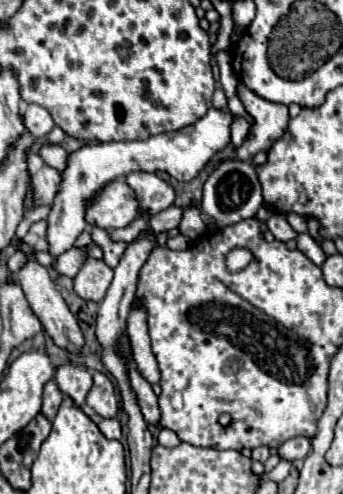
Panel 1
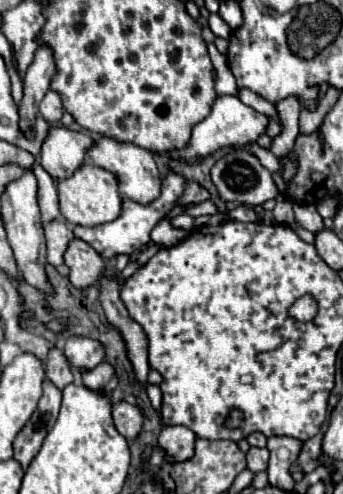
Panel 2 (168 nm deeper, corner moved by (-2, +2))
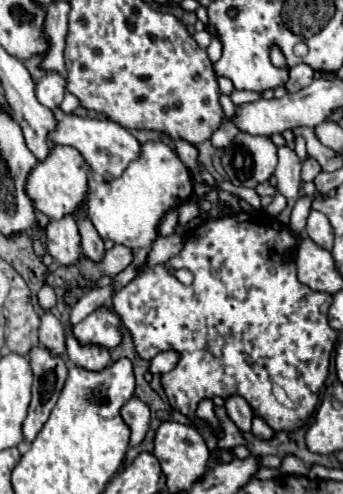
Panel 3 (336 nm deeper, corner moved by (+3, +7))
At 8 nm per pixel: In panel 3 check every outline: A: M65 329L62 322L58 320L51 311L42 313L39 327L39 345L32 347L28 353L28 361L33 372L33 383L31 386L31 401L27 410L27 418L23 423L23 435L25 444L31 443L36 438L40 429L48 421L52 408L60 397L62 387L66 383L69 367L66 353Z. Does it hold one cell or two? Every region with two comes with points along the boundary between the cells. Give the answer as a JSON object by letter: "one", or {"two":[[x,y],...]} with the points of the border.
{"A":{"two":[[39,345],[43,345],[57,354],[64,354]]}}

